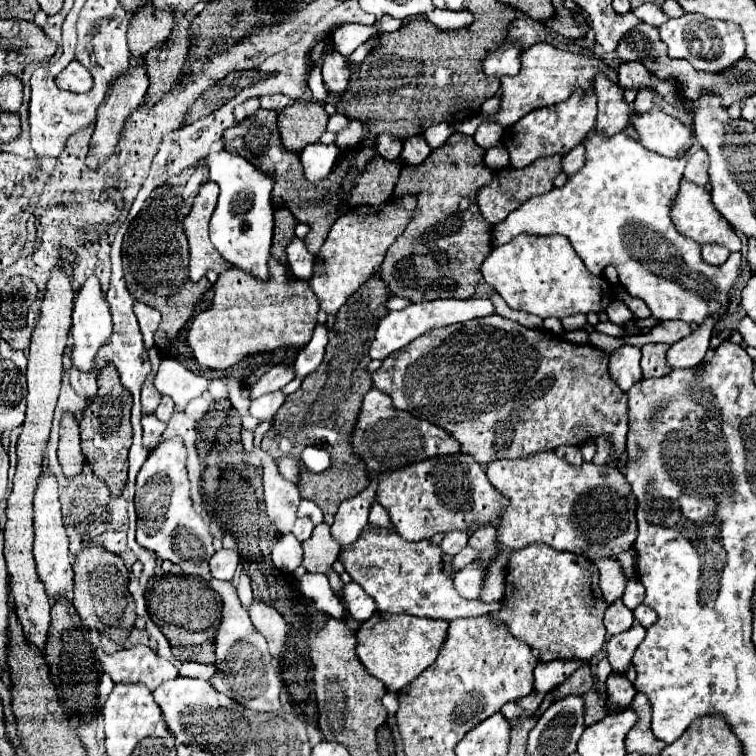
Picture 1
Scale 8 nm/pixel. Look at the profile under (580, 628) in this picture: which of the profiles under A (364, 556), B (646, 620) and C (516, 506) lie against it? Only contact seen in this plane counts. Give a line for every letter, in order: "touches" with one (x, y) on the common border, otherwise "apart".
A: touches (499, 610)
B: apart
C: touches (549, 546)

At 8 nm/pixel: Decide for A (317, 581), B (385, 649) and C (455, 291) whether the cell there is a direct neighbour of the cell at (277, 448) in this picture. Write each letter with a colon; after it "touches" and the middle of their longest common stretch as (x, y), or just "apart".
A: apart
B: apart
C: touches (384, 283)

